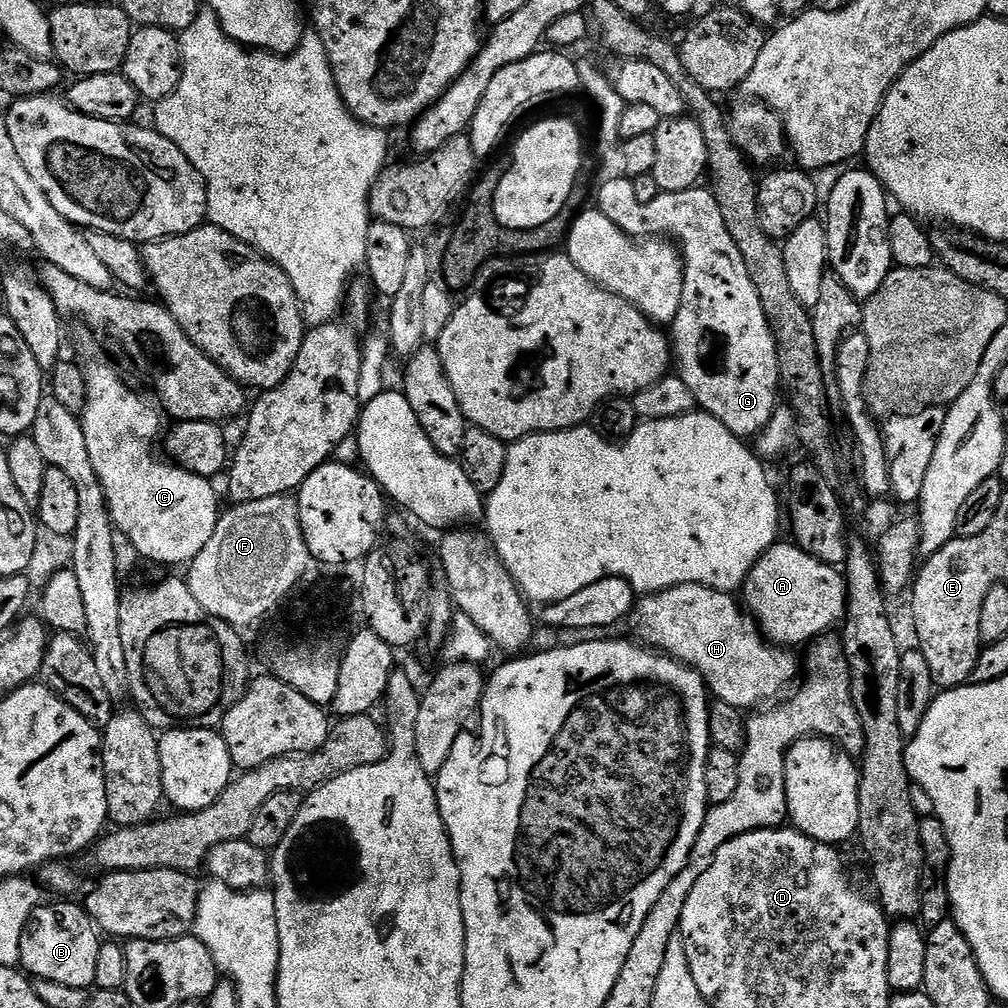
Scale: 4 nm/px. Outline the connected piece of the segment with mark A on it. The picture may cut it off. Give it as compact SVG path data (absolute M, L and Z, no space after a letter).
M787 543L773 544L770 550L766 550L766 554L762 554L762 558L758 558L758 562L744 579L742 600L765 640L777 646L796 646L792 644L804 646L817 640L819 636L831 633L835 629L832 627L835 624L837 627L843 621L848 601L848 588L844 584L839 567L818 562L818 558L806 554L802 549L797 548L795 543Z

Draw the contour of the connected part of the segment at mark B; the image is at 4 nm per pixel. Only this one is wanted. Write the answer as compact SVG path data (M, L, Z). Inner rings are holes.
M48 904L37 907L36 911L32 913L32 919L29 920L26 930L22 934L22 942L20 943L20 963L19 967L23 969L29 977L36 980L49 980L50 982L62 982L65 986L78 986L79 988L91 989L94 985L94 970L98 963L98 950L102 943L101 933L98 931L95 924L92 923L92 917L88 915L87 907L76 904Z

